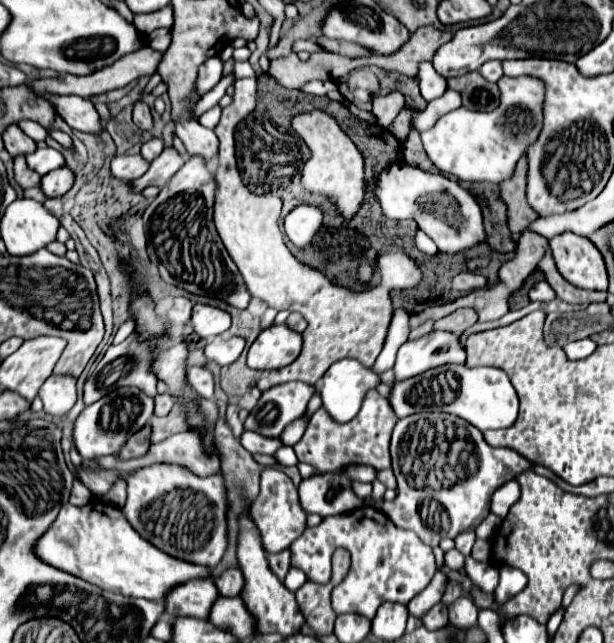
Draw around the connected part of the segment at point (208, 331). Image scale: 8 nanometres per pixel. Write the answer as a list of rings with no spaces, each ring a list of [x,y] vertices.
[[[197,303],[193,307],[191,321],[193,321],[197,335],[201,335],[205,339],[217,337],[219,333],[223,333],[225,329],[231,327],[231,315],[227,311],[221,311],[217,307],[203,305],[203,303]]]

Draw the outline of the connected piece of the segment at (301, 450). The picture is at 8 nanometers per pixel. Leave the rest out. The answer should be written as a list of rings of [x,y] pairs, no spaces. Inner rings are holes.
[[[375,389],[369,391],[363,399],[361,411],[353,417],[353,421],[347,423],[337,423],[333,417],[329,417],[327,409],[321,407],[309,421],[303,437],[299,443],[293,445],[295,455],[301,463],[313,465],[317,471],[335,471],[341,469],[349,463],[361,463],[369,465],[377,471],[389,469],[391,459],[389,459],[389,439],[393,433],[393,427],[397,423],[397,415],[393,413],[393,407],[385,397],[381,397]]]

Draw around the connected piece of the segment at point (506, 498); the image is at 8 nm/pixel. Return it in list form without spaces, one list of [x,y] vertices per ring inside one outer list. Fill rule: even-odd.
[[[509,481],[505,485],[501,485],[491,499],[491,511],[499,517],[505,517],[509,507],[519,499],[519,483],[517,481]]]

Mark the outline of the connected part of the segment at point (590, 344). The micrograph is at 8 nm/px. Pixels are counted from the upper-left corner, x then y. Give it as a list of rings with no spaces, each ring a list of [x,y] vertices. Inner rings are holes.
[[[579,339],[579,341],[575,341],[575,343],[569,343],[569,345],[565,345],[563,347],[563,351],[567,353],[567,357],[571,359],[571,357],[587,357],[587,355],[591,355],[593,351],[597,349],[597,343],[593,341],[593,339]]]

